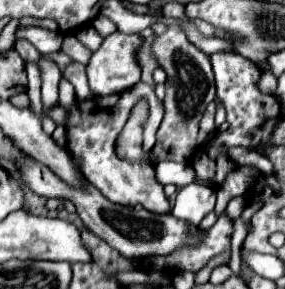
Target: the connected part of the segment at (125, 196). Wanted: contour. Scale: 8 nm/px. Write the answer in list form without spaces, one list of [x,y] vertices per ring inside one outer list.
[[[67,80],[59,82],[59,104],[63,104],[69,112],[67,116],[67,150],[73,156],[81,158],[81,170],[83,176],[87,176],[87,180],[97,186],[111,202],[115,204],[123,204],[123,206],[135,206],[141,204],[143,208],[155,212],[155,214],[169,214],[169,202],[167,196],[163,194],[163,186],[155,182],[155,170],[149,164],[131,164],[127,160],[119,160],[115,154],[115,138],[121,132],[121,128],[125,126],[125,122],[129,120],[129,114],[133,110],[133,106],[145,98],[149,102],[149,122],[143,124],[143,142],[145,148],[151,150],[155,144],[155,134],[157,128],[163,120],[163,106],[159,104],[153,86],[147,86],[143,82],[135,84],[133,88],[121,92],[121,94],[113,94],[113,96],[103,96],[103,98],[93,98],[93,100],[85,100],[79,102],[75,98],[75,92],[71,88],[71,84]]]

